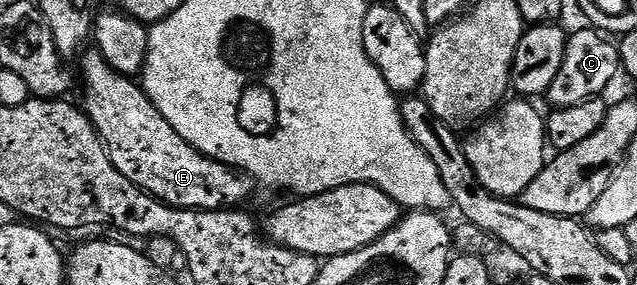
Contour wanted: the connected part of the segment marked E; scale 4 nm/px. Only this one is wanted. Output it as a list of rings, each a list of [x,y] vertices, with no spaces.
[[[97,49],[87,50],[81,59],[82,79],[86,82],[84,110],[102,142],[106,144],[112,165],[116,165],[116,169],[120,169],[120,173],[124,173],[128,181],[132,181],[141,191],[147,191],[155,199],[167,203],[169,207],[181,207],[187,211],[225,211],[245,204],[242,202],[256,188],[256,181],[251,175],[239,171],[237,167],[229,167],[227,163],[210,159],[188,145],[188,141],[184,141],[184,137],[180,137],[180,133],[176,133],[176,129],[168,125],[160,109],[152,105],[141,86],[131,76],[112,69],[112,65],[108,65],[106,58]]]

